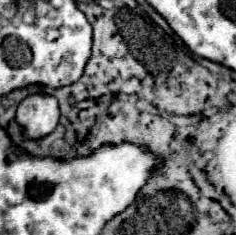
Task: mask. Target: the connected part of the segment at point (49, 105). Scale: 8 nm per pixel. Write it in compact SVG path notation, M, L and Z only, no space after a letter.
M28 95L16 111L16 119L24 127L24 135L30 139L52 133L60 119L60 103L54 95Z

